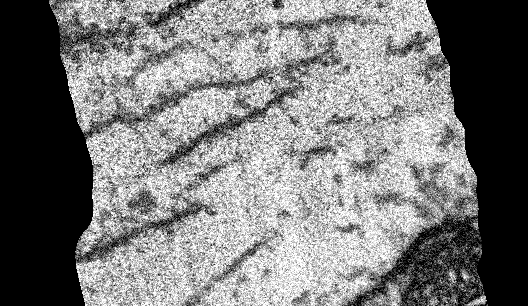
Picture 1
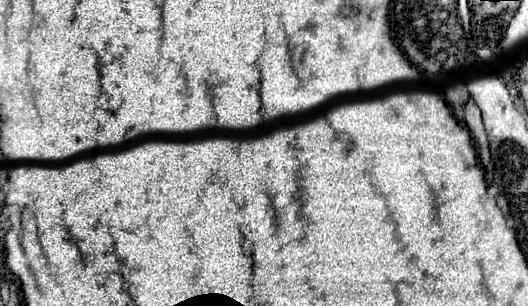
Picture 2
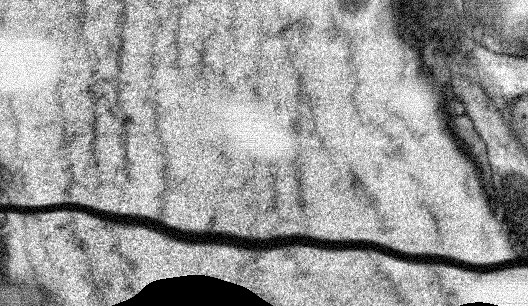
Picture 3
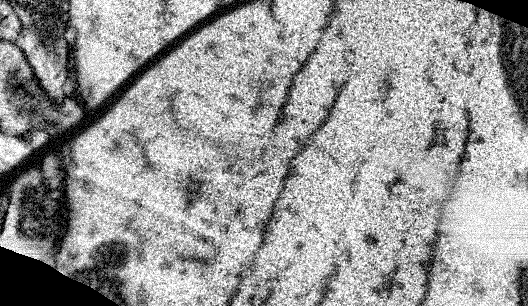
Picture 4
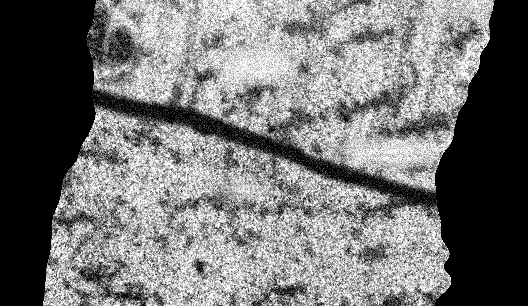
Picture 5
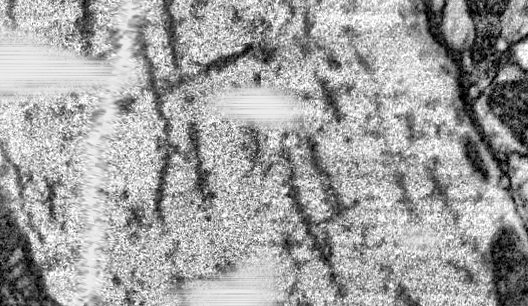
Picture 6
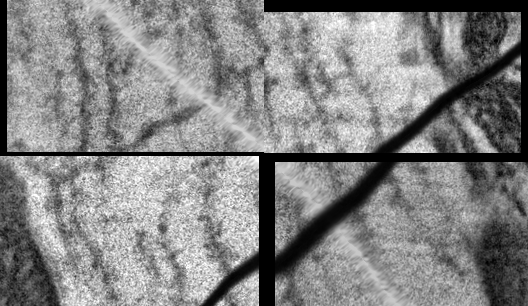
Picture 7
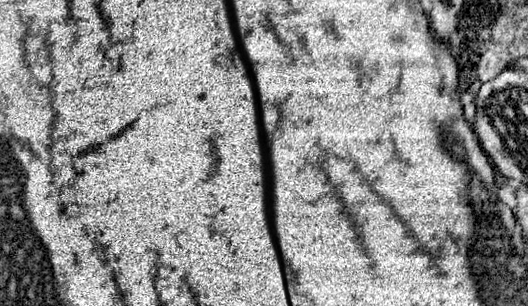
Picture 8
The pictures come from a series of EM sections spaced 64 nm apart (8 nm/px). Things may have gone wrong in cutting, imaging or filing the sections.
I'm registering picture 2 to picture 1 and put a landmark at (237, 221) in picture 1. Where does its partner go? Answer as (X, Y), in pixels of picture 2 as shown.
(319, 171)

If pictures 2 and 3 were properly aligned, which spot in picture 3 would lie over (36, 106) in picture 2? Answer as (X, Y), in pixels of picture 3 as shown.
(33, 105)

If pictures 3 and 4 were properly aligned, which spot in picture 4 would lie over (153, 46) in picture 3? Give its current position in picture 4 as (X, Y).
(318, 303)

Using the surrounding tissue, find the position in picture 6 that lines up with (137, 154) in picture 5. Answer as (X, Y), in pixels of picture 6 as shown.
(216, 19)

